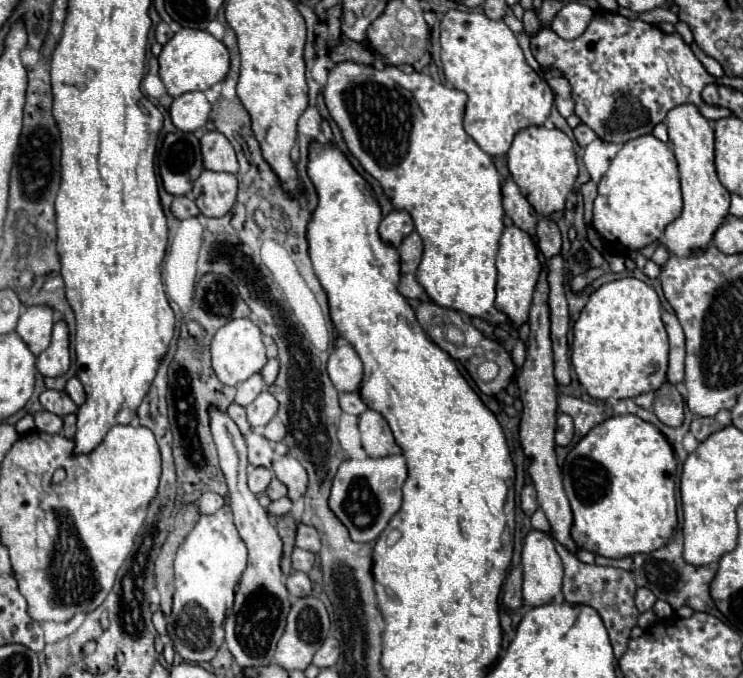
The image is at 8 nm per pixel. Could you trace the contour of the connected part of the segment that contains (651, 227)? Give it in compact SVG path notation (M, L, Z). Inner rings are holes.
M642 135L622 145L598 183L592 225L618 253L640 251L660 239L666 225L680 215L680 209L682 193L672 149L654 135Z

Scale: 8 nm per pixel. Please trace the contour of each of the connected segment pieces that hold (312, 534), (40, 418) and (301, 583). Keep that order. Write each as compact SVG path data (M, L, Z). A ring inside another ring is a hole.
M298 525L296 529L296 547L318 553L320 551L320 537L314 527L308 525Z
M40 411L40 413L36 413L34 421L36 421L36 429L38 429L38 431L52 433L52 435L54 435L54 433L60 433L62 427L64 427L64 421L62 421L58 415L50 413L50 411Z
M294 571L288 581L286 581L286 587L290 591L290 595L294 597L306 597L312 593L312 585L310 585L310 579L306 573L300 573L300 571Z

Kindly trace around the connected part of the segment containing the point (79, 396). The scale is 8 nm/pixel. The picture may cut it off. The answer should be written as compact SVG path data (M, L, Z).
M72 377L72 379L66 383L66 389L64 389L64 391L72 397L72 401L74 401L78 407L86 401L86 393L84 393L84 387L82 387L82 383L80 383L78 377Z

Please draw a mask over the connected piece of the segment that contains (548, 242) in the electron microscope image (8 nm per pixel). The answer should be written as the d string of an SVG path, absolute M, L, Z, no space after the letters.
M540 219L538 227L536 227L536 233L538 233L540 251L544 253L544 257L546 259L556 257L560 253L560 247L562 247L558 225L554 221L550 221L550 219Z

